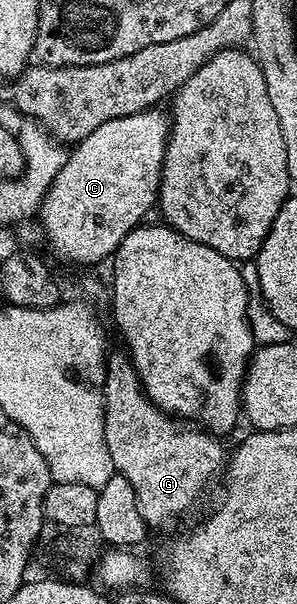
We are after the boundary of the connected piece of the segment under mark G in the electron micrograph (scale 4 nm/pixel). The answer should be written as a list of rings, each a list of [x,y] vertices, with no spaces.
[[[119,351],[120,353],[109,352],[104,363],[104,430],[106,431],[106,447],[110,451],[110,459],[114,463],[116,472],[121,473],[130,483],[130,487],[134,487],[134,496],[138,498],[138,511],[142,511],[142,519],[148,525],[149,530],[168,529],[183,513],[188,513],[196,505],[196,500],[204,493],[204,488],[211,483],[212,480],[217,480],[218,474],[225,468],[226,465],[226,449],[224,453],[224,445],[219,436],[208,432],[206,429],[200,428],[199,425],[183,420],[179,417],[174,417],[170,413],[165,413],[159,409],[155,403],[144,393],[142,383],[136,374],[136,368],[132,365],[132,361],[128,358],[127,352]]]

